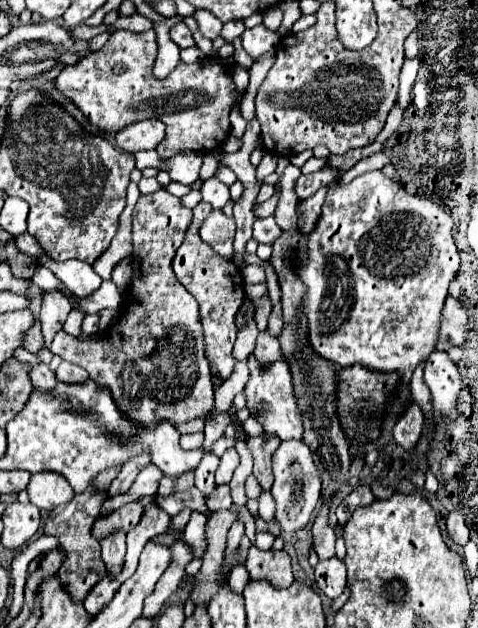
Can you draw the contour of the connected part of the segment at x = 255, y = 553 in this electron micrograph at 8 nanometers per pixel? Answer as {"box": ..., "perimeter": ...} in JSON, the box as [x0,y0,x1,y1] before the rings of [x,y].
{"box":[246,536,294,588],"perimeter":[[[254,536],[250,542],[252,546],[248,550],[248,560],[246,560],[250,580],[272,580],[272,584],[276,584],[278,588],[280,586],[288,588],[294,582],[290,556],[284,550],[262,552],[260,548],[254,546]]]}

